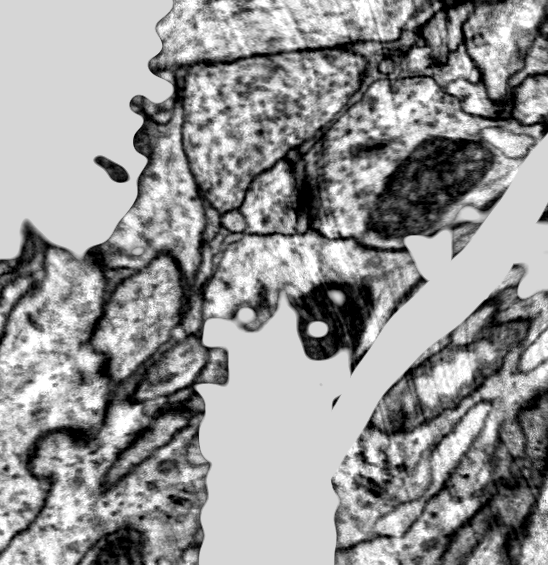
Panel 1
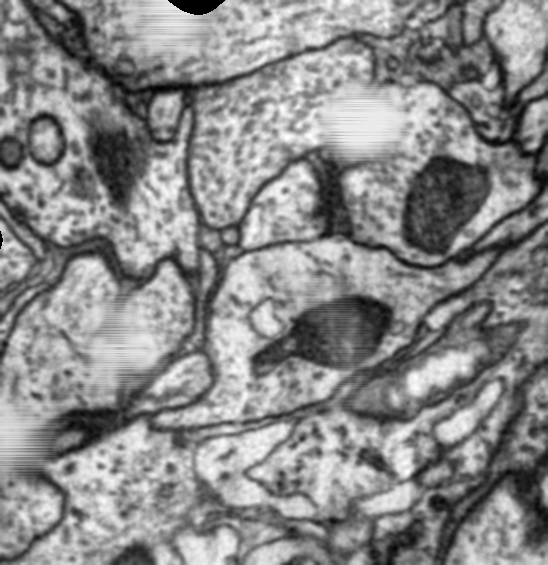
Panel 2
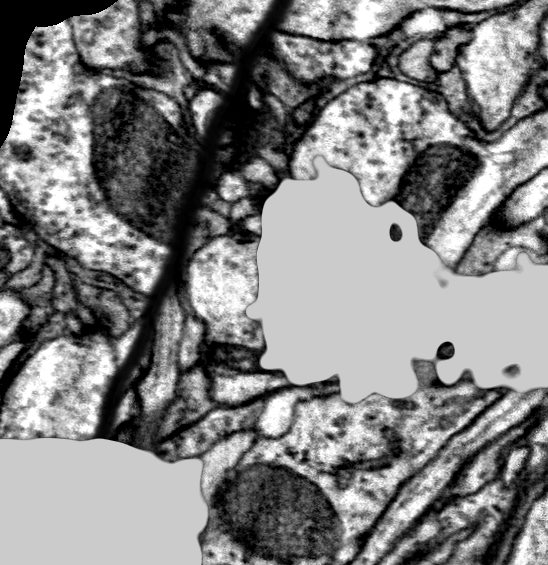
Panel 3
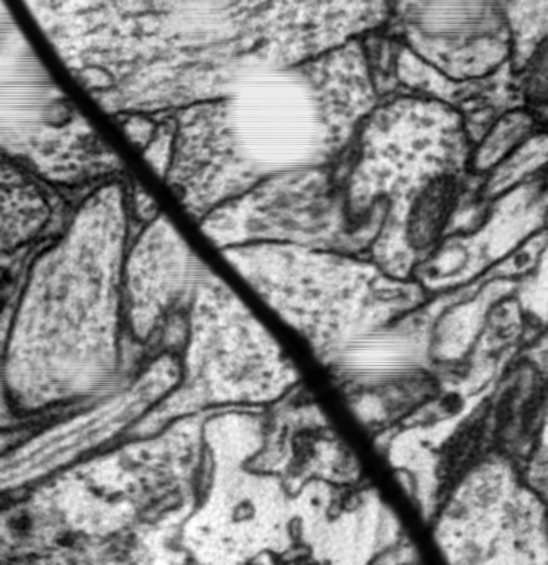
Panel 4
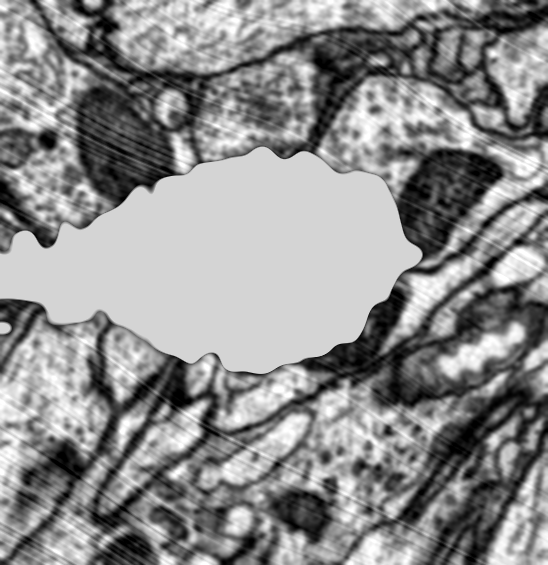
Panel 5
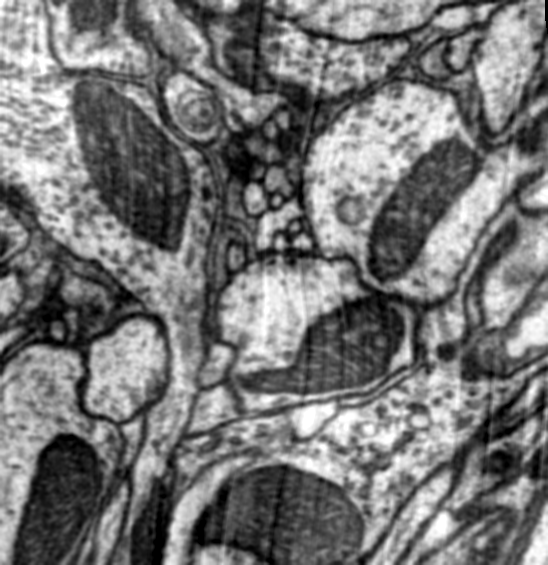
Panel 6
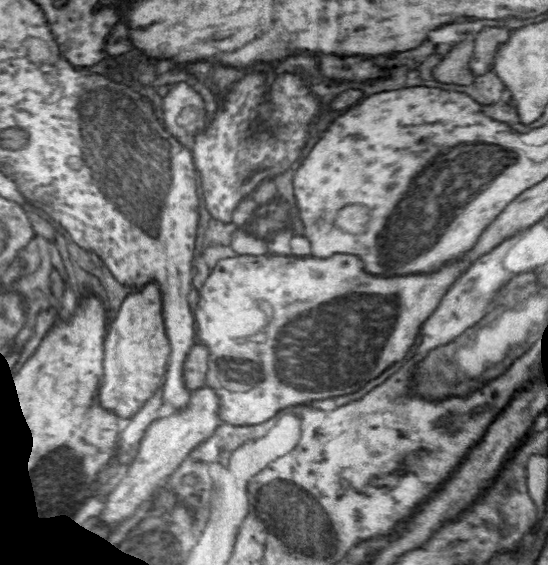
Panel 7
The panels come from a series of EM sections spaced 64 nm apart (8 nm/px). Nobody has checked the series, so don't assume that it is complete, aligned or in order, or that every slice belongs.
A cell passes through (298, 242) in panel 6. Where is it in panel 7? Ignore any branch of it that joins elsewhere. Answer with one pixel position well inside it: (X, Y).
(302, 247)

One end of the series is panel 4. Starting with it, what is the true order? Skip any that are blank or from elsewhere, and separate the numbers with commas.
4, 2, 1, 5, 7, 3, 6

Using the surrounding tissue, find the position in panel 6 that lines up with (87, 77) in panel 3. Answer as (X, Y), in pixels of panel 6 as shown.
(66, 76)

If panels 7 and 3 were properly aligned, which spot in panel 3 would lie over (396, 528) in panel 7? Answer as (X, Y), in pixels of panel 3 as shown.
(387, 513)

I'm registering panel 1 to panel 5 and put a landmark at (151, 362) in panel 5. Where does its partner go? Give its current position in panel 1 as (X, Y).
(147, 353)

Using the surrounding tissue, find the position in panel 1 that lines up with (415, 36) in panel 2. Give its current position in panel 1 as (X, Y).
(410, 37)

